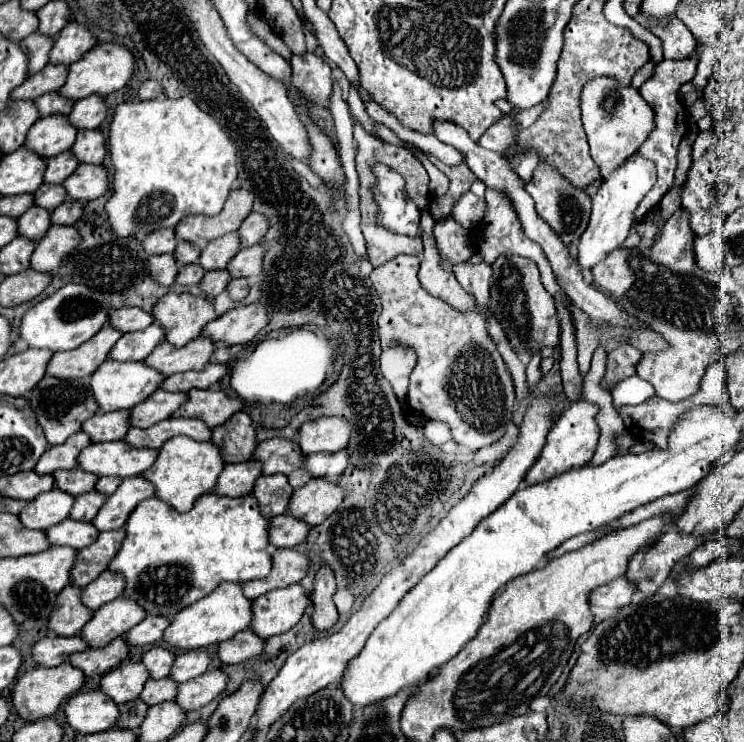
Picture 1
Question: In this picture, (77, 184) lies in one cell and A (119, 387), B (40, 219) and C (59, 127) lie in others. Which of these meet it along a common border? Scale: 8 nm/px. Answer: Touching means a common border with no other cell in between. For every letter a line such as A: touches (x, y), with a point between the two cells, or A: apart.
A: apart
B: apart
C: apart

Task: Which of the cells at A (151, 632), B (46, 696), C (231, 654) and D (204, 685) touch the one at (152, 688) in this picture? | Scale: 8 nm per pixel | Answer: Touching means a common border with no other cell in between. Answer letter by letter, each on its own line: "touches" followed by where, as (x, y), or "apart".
A: apart
B: apart
C: apart
D: touches (175, 693)

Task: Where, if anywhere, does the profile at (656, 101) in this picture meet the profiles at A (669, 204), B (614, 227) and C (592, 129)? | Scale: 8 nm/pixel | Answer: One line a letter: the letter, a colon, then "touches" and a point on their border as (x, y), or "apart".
A: touches (663, 196)
B: touches (650, 188)
C: touches (654, 118)

